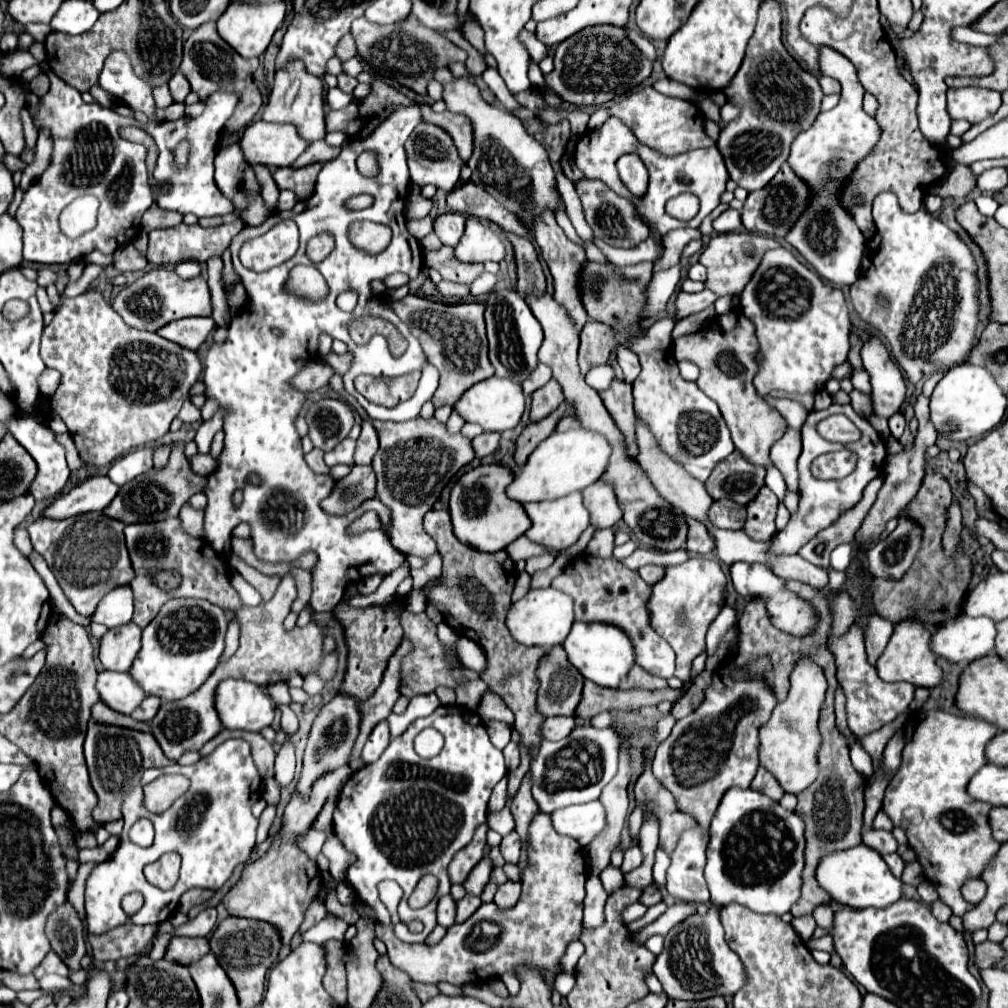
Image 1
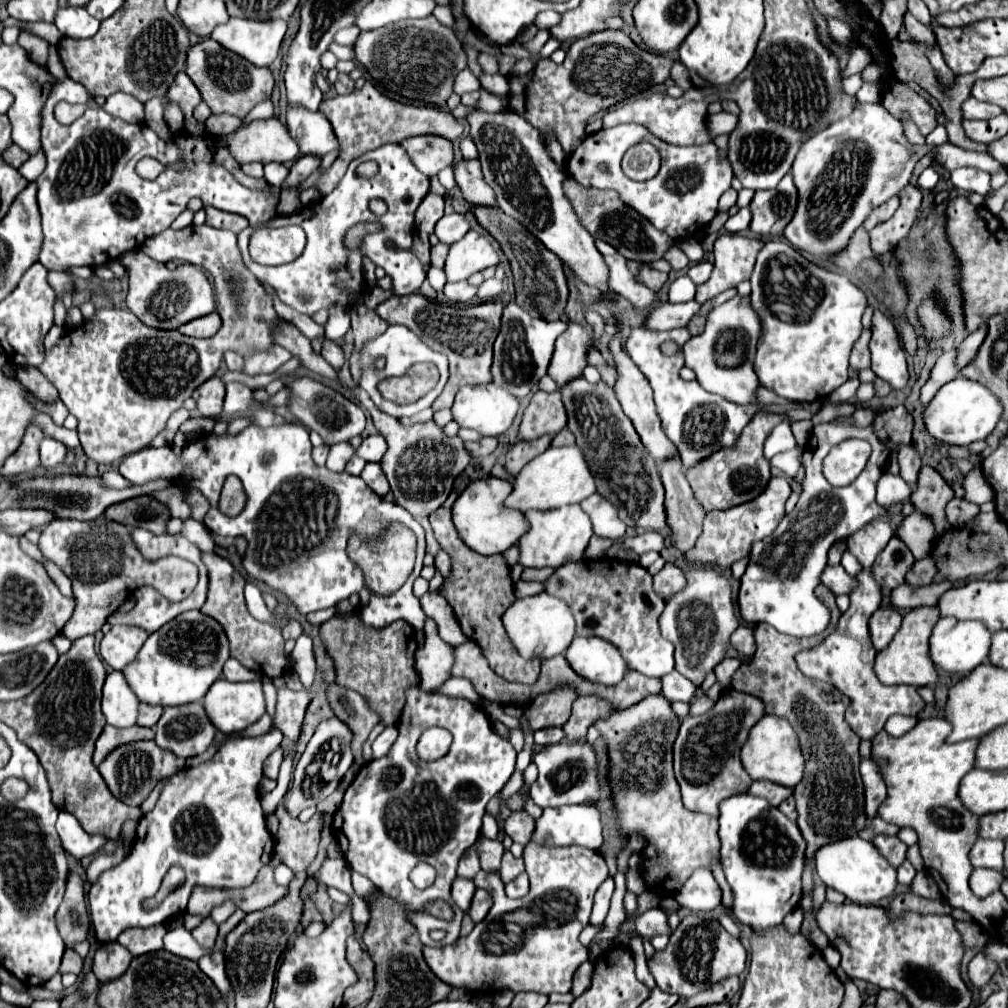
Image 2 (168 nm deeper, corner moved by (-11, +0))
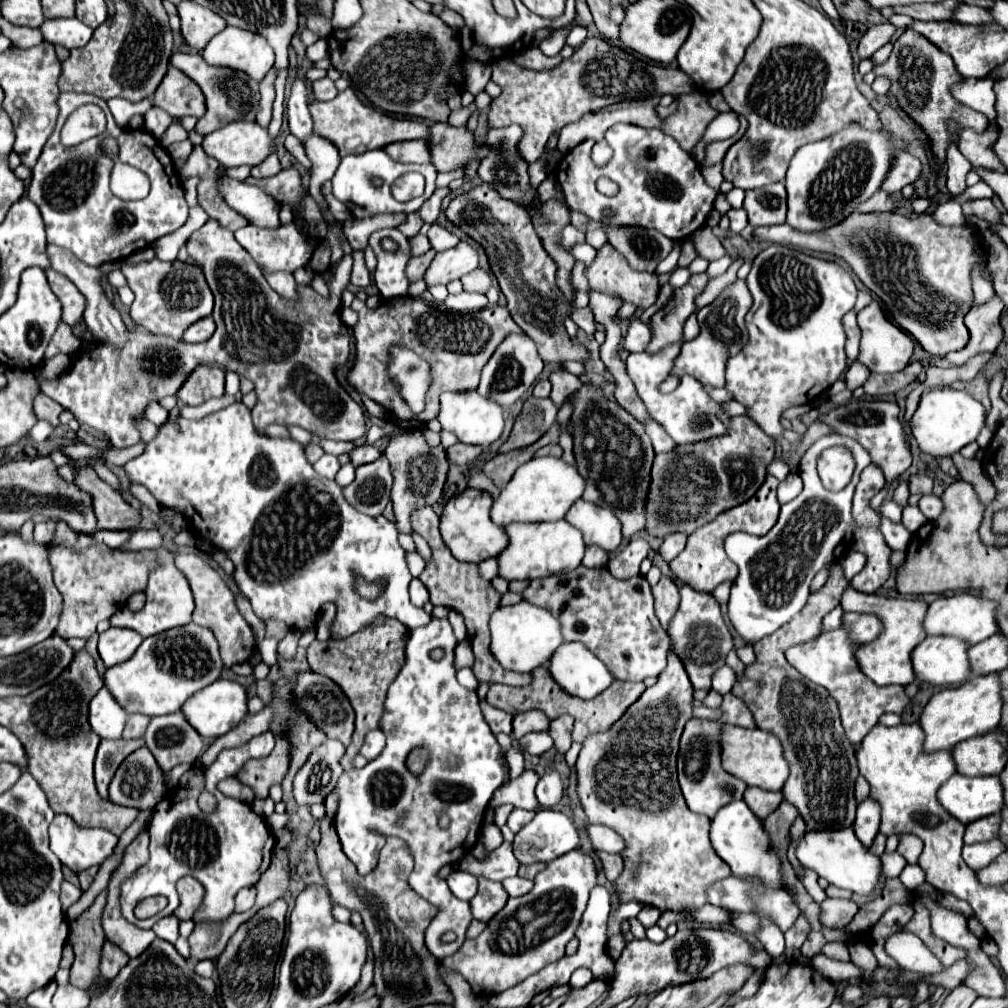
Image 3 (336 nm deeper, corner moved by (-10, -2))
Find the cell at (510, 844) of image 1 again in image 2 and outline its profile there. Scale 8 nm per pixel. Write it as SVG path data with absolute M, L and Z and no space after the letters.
M512 811L506 819L506 833L512 837L512 841L526 845L534 833L534 819L526 811Z

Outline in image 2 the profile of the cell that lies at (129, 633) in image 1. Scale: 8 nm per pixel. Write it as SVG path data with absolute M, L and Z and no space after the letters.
M114 625L100 643L100 655L112 669L124 669L132 663L148 639L148 633L138 627L128 625Z

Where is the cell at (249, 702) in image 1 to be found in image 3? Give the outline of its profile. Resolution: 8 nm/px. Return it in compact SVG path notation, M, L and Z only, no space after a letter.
M217 679L215 683L205 687L205 691L199 691L197 695L193 695L193 699L189 699L189 703L185 703L181 711L185 713L189 723L193 723L193 727L201 733L201 737L221 737L231 729L235 729L245 719L247 699L249 699L247 689L243 685L235 681Z

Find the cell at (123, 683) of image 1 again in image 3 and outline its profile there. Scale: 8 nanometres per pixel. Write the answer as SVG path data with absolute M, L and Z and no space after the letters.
M103 687L89 703L89 723L101 739L119 739L127 723L125 709L113 699L111 691Z

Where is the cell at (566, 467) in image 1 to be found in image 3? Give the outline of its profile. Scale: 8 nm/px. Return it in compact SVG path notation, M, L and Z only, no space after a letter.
M533 457L507 483L501 495L495 499L491 509L491 519L499 525L509 525L515 521L557 521L563 519L569 507L583 495L585 479L579 475L575 465L565 463L561 457Z

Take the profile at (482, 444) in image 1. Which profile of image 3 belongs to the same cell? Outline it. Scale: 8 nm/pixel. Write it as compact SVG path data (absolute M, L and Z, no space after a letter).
M457 443L457 445L453 445L453 447L447 449L447 455L449 455L449 461L451 461L451 463L457 463L457 465L469 465L469 463L473 463L473 461L481 455L481 451L483 451L483 447Z

